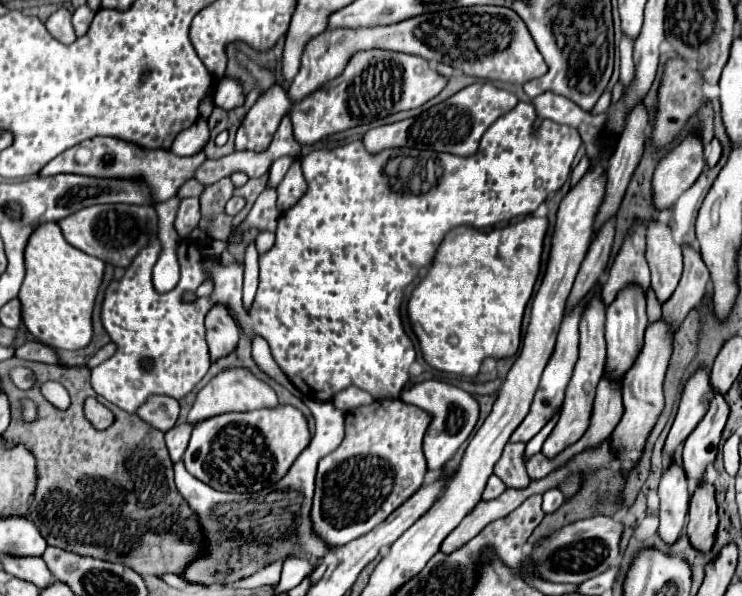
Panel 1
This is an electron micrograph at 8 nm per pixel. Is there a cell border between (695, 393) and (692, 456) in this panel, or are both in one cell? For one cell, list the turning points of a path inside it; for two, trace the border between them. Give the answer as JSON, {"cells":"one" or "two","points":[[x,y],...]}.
{"cells":"two","points":[[680,451],[684,440],[687,440],[687,437],[705,416],[712,392],[714,391]]}

